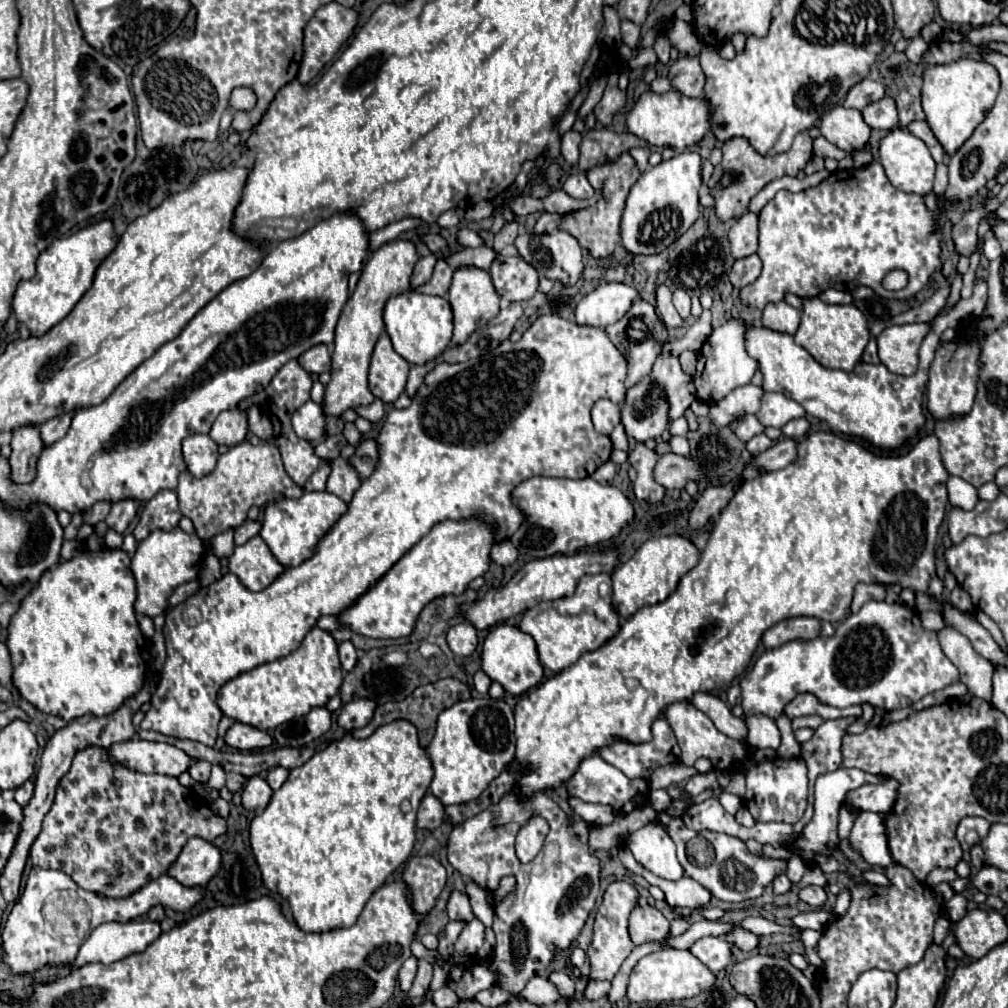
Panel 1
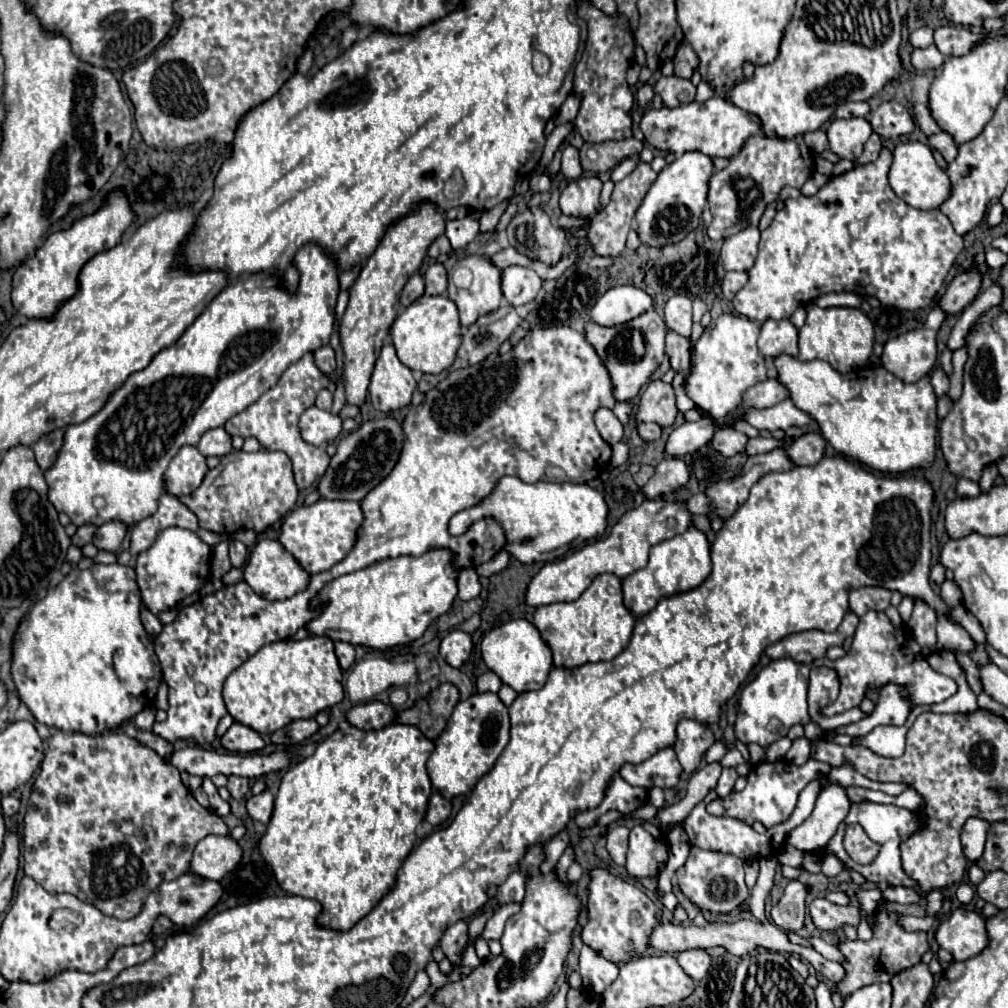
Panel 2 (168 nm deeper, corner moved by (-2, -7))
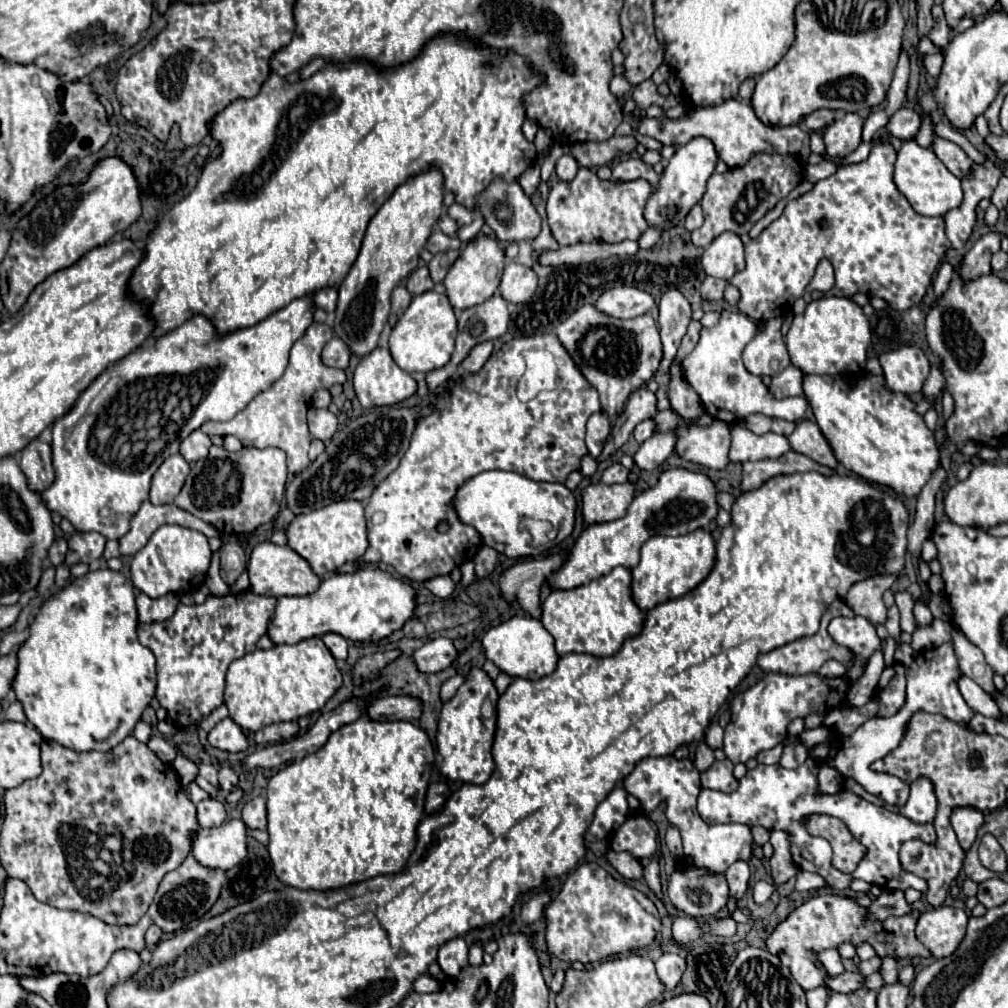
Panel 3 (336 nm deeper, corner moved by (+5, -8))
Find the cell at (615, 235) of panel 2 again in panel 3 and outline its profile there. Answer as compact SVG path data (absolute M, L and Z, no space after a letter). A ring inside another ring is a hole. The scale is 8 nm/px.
M629 157L621 163L617 163L613 167L613 181L615 179L623 179L623 181L631 181L631 179L637 179L637 177L645 177L653 187L659 185L659 175L653 171L651 165L643 163L641 157Z

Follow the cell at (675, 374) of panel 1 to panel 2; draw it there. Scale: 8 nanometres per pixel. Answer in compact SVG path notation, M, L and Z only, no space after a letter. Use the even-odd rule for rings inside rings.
M662 380L648 382L644 392L640 394L636 422L656 422L662 428L668 428L668 426L674 426L678 414L680 412L676 406L674 386Z

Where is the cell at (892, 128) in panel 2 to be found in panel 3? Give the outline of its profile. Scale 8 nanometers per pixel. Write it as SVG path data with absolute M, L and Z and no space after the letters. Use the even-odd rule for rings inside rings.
M901 107L887 123L887 131L899 139L915 139L921 127L921 117L907 107Z

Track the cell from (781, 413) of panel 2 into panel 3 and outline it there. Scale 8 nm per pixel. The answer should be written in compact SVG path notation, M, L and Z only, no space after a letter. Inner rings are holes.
M723 311L721 319L715 327L701 329L701 339L695 345L695 349L683 359L681 369L685 375L685 381L697 391L705 411L713 419L721 419L725 423L737 423L753 413L763 413L773 419L787 419L787 421L799 421L805 417L807 401L805 397L783 397L777 399L759 377L753 377L743 361L741 353L745 345L757 335L757 325L745 317L741 311Z

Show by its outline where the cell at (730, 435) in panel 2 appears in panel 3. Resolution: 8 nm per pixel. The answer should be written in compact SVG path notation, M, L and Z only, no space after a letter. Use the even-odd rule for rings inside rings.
M713 419L705 427L683 423L675 427L675 435L677 435L675 453L681 459L705 465L709 469L727 467L731 435L725 421Z

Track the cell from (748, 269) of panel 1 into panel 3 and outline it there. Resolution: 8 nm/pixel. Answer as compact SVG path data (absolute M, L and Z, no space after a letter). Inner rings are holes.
M705 277L701 281L701 297L707 301L721 301L723 299L723 289L727 281L717 281L715 277Z

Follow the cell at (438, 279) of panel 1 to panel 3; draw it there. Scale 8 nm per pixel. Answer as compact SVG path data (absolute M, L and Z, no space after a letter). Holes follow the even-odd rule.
M423 265L423 267L417 267L417 269L407 277L405 287L409 289L411 295L421 295L421 293L425 293L425 291L431 291L431 289L435 287L435 283L431 281L427 267Z

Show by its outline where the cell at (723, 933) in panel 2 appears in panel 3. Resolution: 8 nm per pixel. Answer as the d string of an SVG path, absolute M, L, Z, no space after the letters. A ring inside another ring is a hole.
M845 971L843 975L839 975L839 977L835 977L835 979L825 977L825 983L827 983L829 989L833 989L833 991L837 991L837 993L851 993L851 991L861 989L863 983L865 983L865 979L863 979L863 975L859 975L859 973L849 973L849 971Z

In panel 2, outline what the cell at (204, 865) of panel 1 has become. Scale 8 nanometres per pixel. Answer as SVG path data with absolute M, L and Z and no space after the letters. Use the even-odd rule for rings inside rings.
M206 836L194 848L190 874L204 880L222 880L240 862L242 850L230 836Z

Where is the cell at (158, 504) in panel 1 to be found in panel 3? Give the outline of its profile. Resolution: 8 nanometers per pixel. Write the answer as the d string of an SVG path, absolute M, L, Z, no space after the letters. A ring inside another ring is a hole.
M145 501L139 511L131 517L131 529L125 537L119 539L119 551L121 555L135 555L139 549L145 547L147 539L155 533L155 529L159 529L165 523L175 523L181 527L189 527L189 529L197 529L207 537L217 537L217 529L205 521L201 521L199 517L179 509L177 505L169 503L169 505L153 505L149 501Z

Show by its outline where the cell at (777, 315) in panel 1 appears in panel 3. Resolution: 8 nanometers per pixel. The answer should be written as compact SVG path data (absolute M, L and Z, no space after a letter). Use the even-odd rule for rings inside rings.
M781 317L765 321L765 329L753 337L753 341L743 351L745 369L751 375L777 375L791 365L785 341L779 333Z

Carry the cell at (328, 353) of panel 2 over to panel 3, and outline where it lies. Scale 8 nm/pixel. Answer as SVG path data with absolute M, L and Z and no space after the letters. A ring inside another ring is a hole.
M333 337L325 349L323 349L323 363L329 365L329 367L337 367L337 369L347 369L349 365L349 357L351 357L351 351L349 347L339 339L339 337Z

